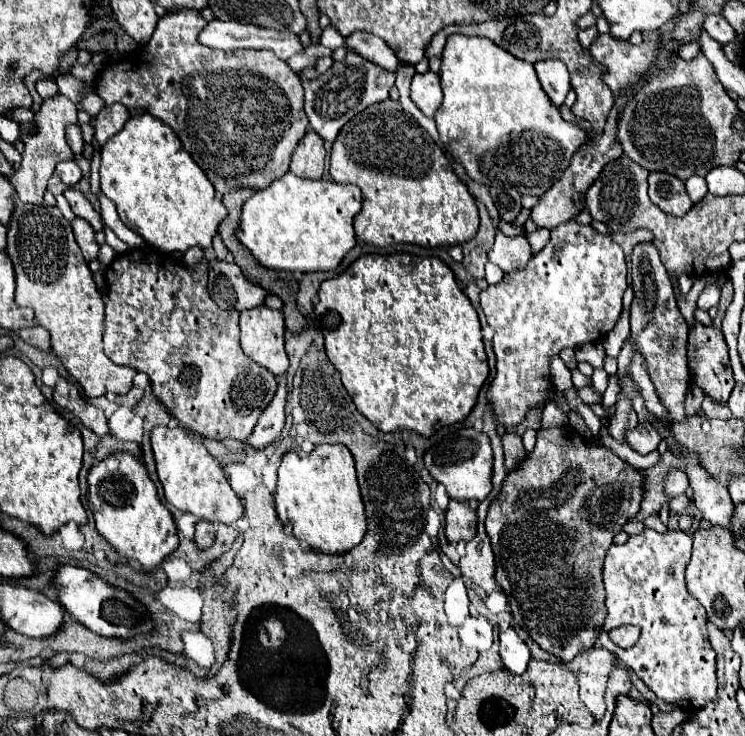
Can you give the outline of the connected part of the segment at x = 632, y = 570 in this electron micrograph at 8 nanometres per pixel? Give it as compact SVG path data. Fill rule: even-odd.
M644 530L638 536L630 536L630 540L624 546L612 546L608 550L606 562L604 562L604 586L606 586L606 624L604 632L598 638L598 644L606 650L614 652L626 668L632 668L644 684L664 702L678 704L686 712L694 712L702 708L702 704L714 700L716 696L716 652L710 646L708 630L706 630L706 610L702 604L686 590L684 582L684 570L690 560L690 536L682 530L660 534L656 530ZM634 624L640 628L640 638L632 648L620 648L612 644L606 630Z

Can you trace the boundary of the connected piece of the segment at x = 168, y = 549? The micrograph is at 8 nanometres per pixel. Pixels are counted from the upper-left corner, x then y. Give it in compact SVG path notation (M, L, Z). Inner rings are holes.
M112 452L102 462L90 468L88 472L88 502L96 520L98 532L128 560L136 560L144 570L158 568L176 548L178 548L178 532L172 514L160 502L156 494L156 486L148 476L146 466L128 452Z

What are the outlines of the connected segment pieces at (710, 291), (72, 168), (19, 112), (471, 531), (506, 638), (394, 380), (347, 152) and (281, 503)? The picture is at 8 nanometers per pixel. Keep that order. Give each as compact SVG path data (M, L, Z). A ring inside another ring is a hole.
M706 286L706 288L702 290L700 298L698 298L698 308L708 310L708 308L716 306L718 300L720 300L720 288L716 288L716 286Z
M72 160L72 162L60 162L58 166L56 166L56 174L62 178L62 182L64 184L68 184L68 186L72 186L72 184L76 184L80 178L82 178L82 170L80 170L80 166Z
M16 108L12 112L8 112L8 118L22 124L22 122L32 122L34 120L34 112L30 109Z
M450 500L446 510L446 538L450 542L468 542L476 536L476 510L468 502Z
M504 628L500 632L500 656L504 662L504 668L516 674L526 672L530 662L530 648L526 642L516 634L514 628Z
M366 254L352 262L340 276L324 280L318 298L316 318L324 332L326 354L340 372L342 384L356 408L378 430L414 430L430 438L436 426L448 426L468 418L488 378L488 360L478 314L468 296L458 288L452 270L440 258Z
M386 100L372 104L356 114L340 130L330 156L330 176L338 184L356 184L362 190L362 210L354 218L354 230L360 240L374 246L418 244L424 248L464 244L478 232L478 208L466 184L454 174L444 152L434 144L428 132L402 110L400 102Z
M320 444L310 454L290 450L278 468L276 512L298 540L324 554L344 554L366 534L366 510L356 480L354 458L344 444Z

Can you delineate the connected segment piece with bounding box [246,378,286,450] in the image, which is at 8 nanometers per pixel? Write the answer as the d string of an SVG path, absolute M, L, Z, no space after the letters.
M280 378L274 400L262 412L262 416L258 418L258 424L254 426L252 434L246 440L248 448L264 450L268 444L272 444L280 436L284 422L286 422L284 420L284 404L286 404L286 382L284 382L284 378Z

